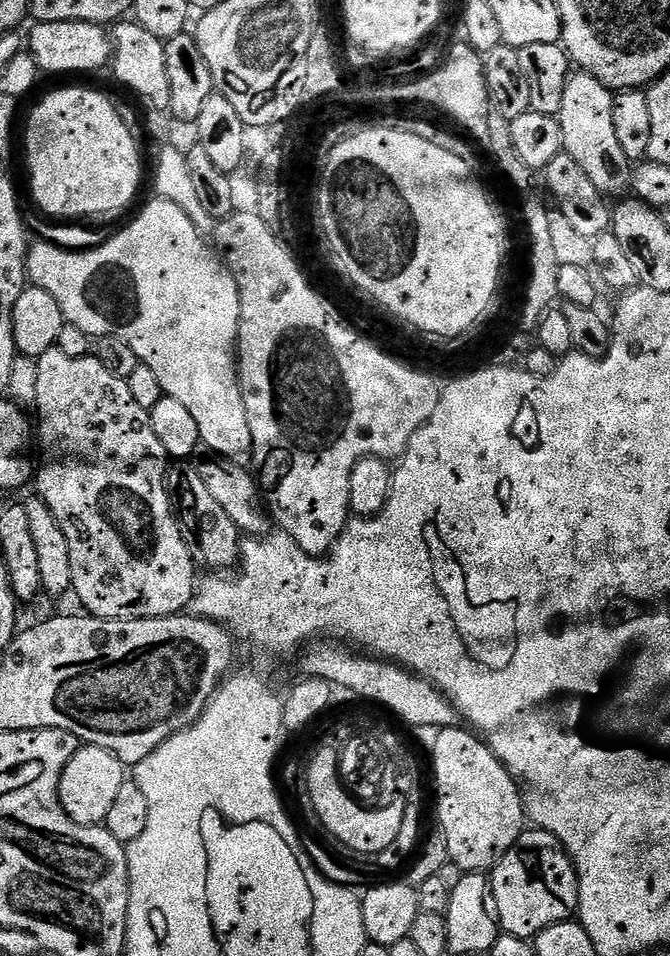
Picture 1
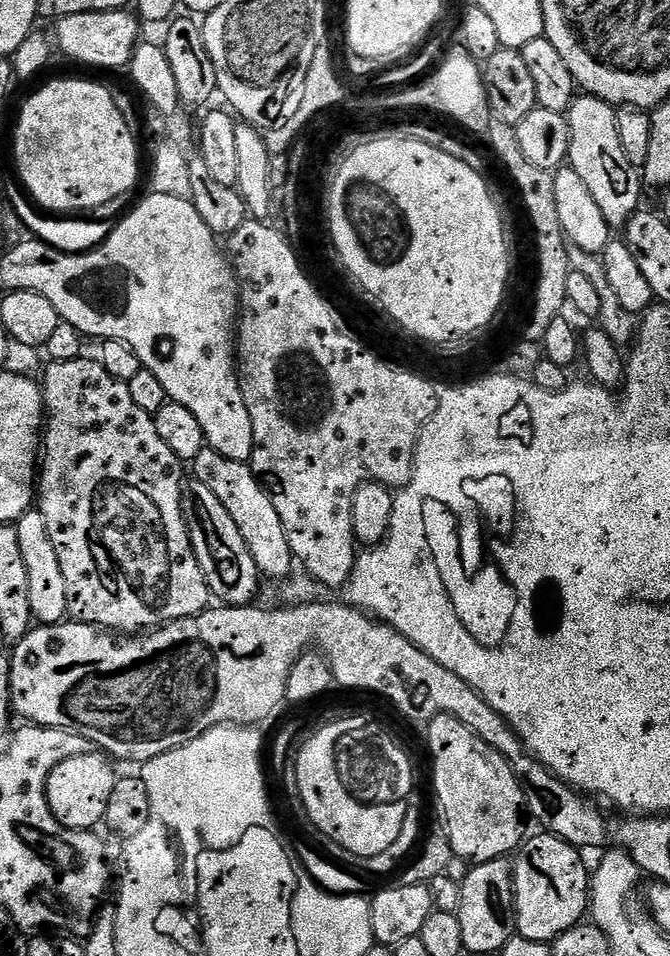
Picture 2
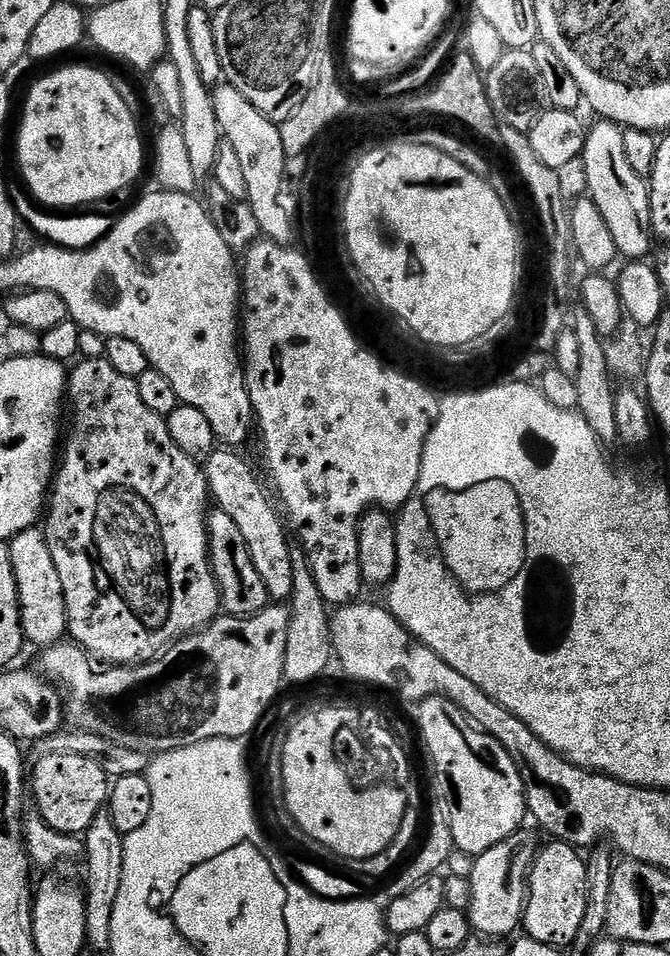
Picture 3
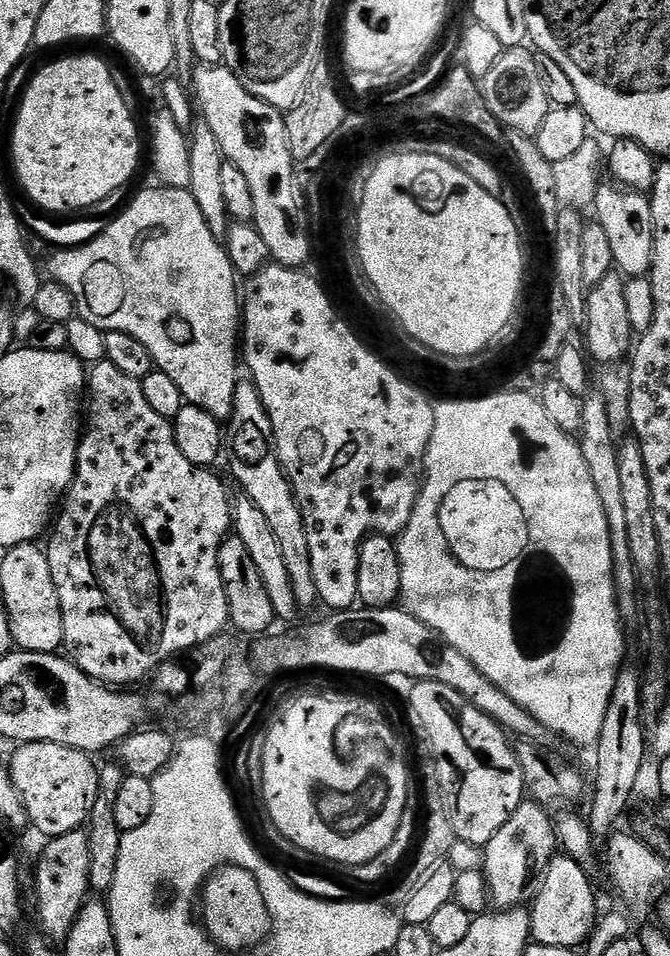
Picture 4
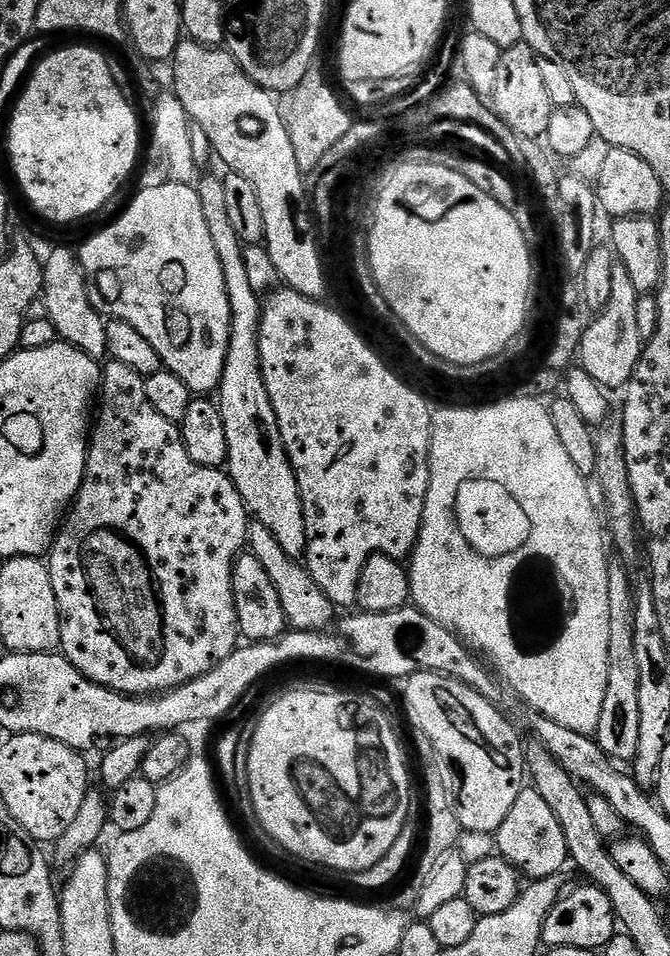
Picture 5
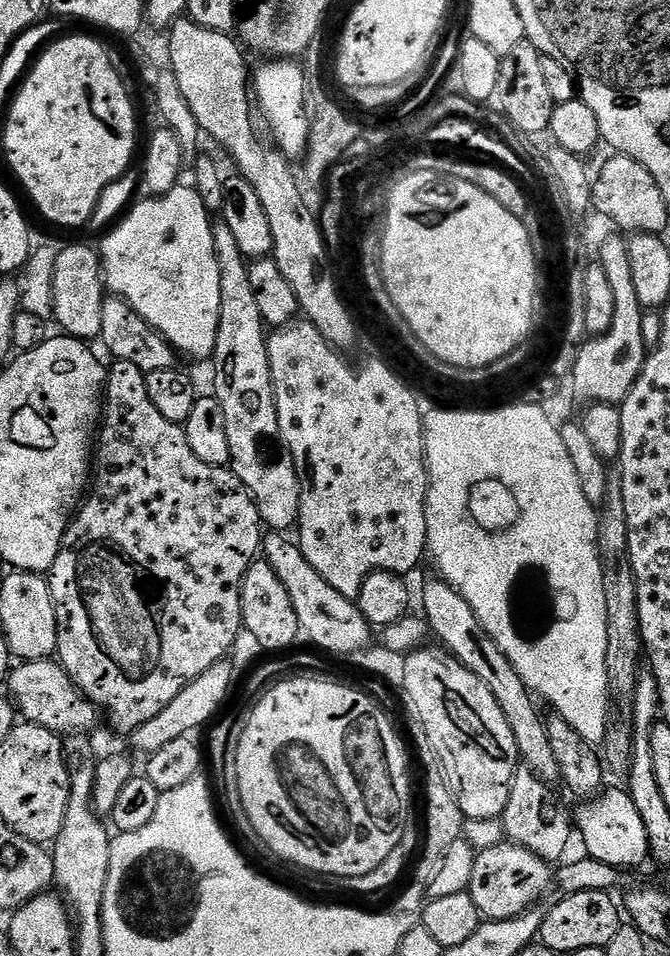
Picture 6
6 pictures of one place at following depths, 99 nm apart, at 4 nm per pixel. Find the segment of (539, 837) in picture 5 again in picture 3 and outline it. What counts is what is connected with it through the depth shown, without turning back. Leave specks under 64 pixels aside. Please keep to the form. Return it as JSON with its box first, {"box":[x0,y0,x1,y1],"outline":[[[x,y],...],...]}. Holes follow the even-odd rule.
{"box":[466,830,537,938],"outline":[[[521,830],[473,859],[472,873],[468,875],[470,902],[466,909],[473,933],[484,938],[504,938],[500,936],[511,937],[521,927],[524,905],[528,903],[528,874],[537,851],[535,834]]]}

